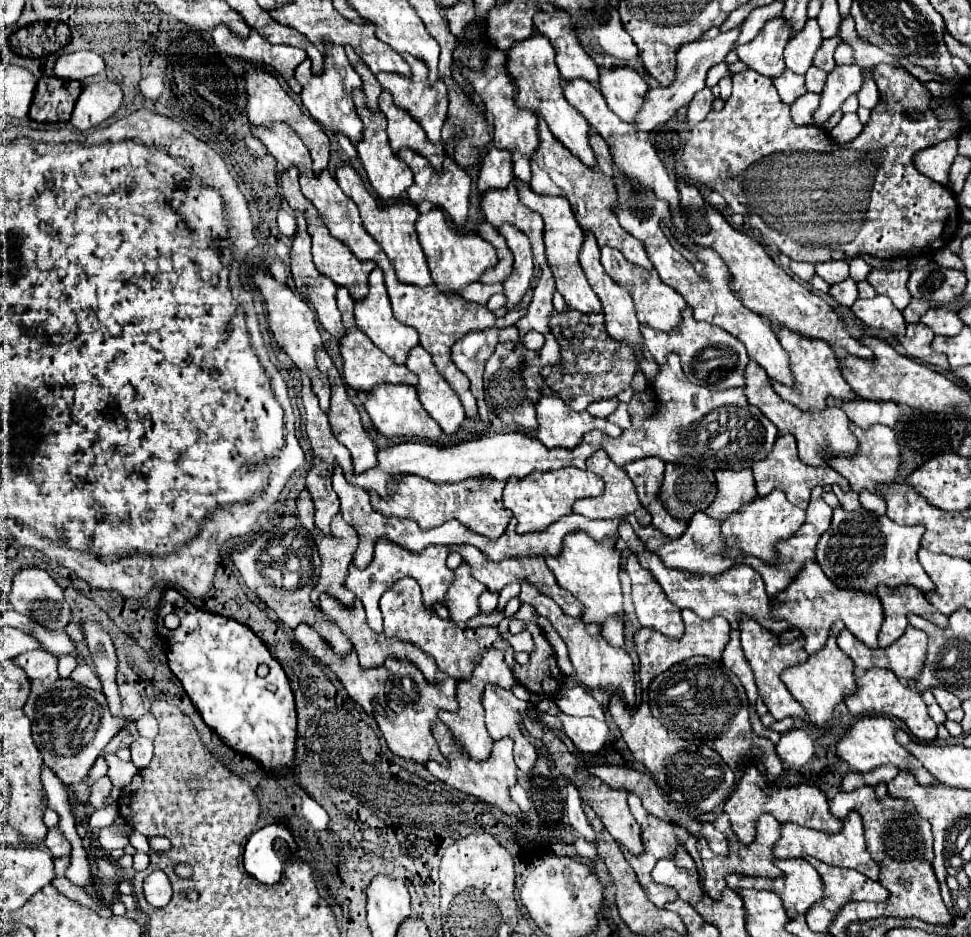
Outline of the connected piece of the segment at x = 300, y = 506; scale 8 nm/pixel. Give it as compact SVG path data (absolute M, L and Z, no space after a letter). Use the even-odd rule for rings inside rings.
M303 489L301 495L299 495L299 501L297 501L297 515L299 515L299 521L303 523L303 527L313 527L313 501L309 497L309 491Z

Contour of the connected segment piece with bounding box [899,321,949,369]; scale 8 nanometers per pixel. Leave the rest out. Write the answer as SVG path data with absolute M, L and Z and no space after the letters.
M921 321L907 323L907 333L903 337L899 337L899 343L905 347L907 355L915 355L923 363L933 363L941 369L949 369L947 357L943 353L937 353L931 349L933 337L935 337L935 333L931 331L931 327L923 327Z

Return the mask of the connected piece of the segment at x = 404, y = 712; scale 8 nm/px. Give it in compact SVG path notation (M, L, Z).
M387 659L385 667L391 671L391 679L387 679L385 683L385 701L389 705L389 709L395 711L395 719L387 719L385 715L375 715L377 725L387 741L387 747L413 763L419 765L427 765L427 761L435 759L437 763L447 766L447 759L439 753L439 747L433 739L433 721L437 719L439 709L455 713L457 711L457 699L455 699L455 679L447 677L447 673L437 671L437 679L441 683L441 687L435 687L431 683L427 683L427 679L419 673L419 669L415 669L411 663L407 663L405 659Z

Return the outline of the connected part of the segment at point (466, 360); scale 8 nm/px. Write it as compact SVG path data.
M491 327L491 329L469 333L467 337L459 339L451 349L453 363L471 381L471 393L477 399L479 417L483 423L489 423L489 409L483 399L483 365L491 357L495 345L509 339L519 339L517 327L507 327L507 329Z

